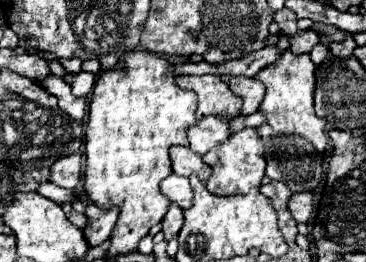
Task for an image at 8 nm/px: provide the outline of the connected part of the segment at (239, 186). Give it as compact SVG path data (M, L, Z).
M245 128L229 136L223 144L209 150L203 160L213 168L211 178L207 180L207 190L217 196L229 194L247 194L253 186L261 186L261 178L265 176L265 156L263 142L255 128Z

